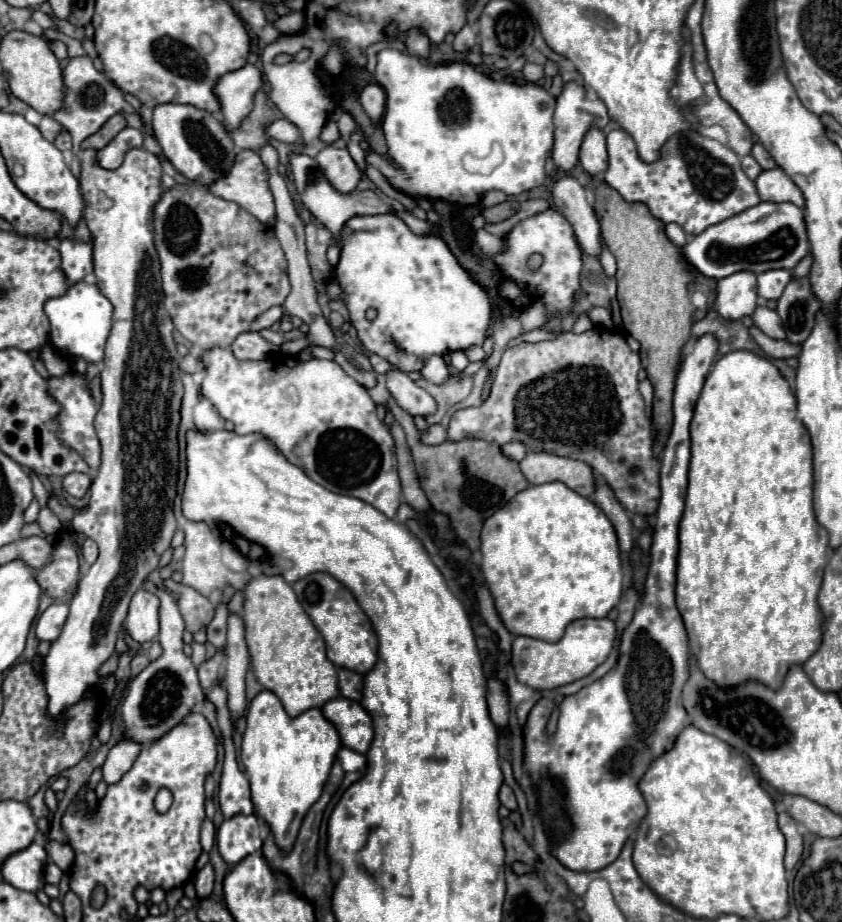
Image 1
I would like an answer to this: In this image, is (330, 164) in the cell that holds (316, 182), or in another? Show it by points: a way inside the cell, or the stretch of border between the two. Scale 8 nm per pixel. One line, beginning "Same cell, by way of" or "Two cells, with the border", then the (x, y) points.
Two cells, with the border (314, 158), (318, 167), (323, 171), (327, 180), (329, 180), (331, 186), (337, 192), (342, 192), (343, 194), (354, 193)

